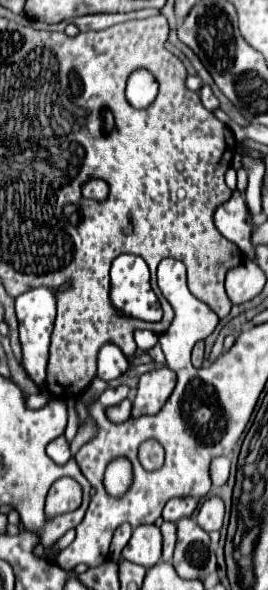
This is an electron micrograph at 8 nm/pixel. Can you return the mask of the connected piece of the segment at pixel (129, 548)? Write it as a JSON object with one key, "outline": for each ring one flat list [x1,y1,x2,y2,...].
{"outline":[[140,525,134,529,128,545,122,551,126,561,142,565,146,569,154,567,162,557,162,533,156,525]]}

